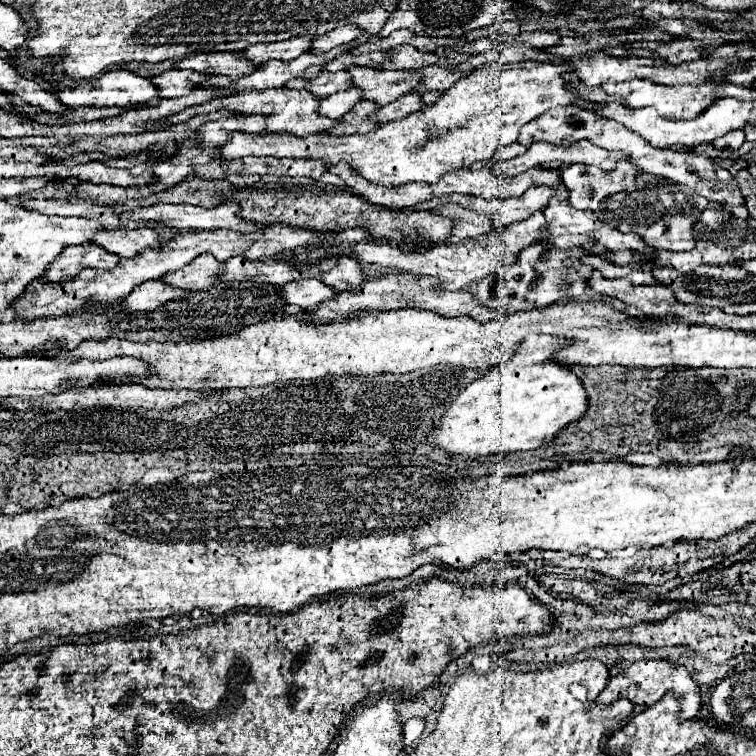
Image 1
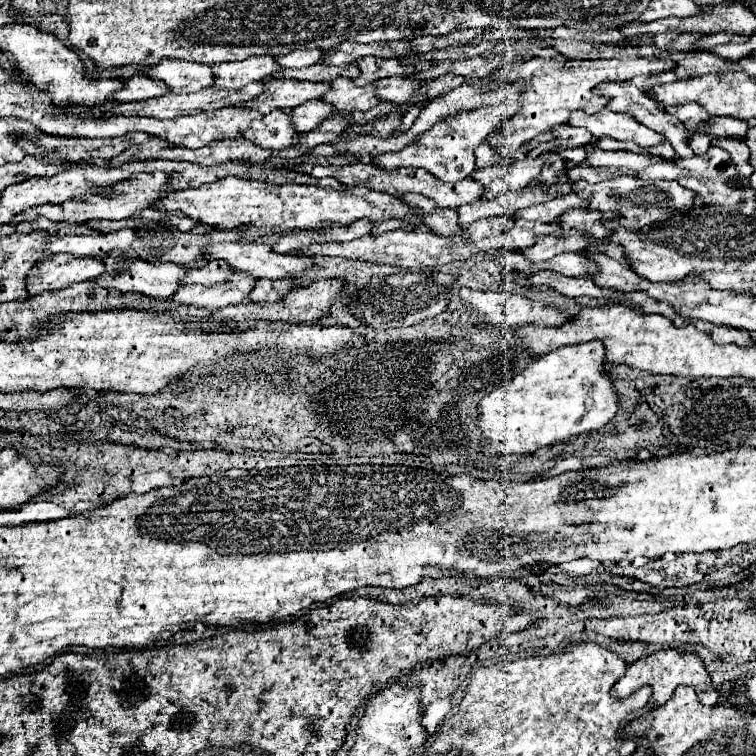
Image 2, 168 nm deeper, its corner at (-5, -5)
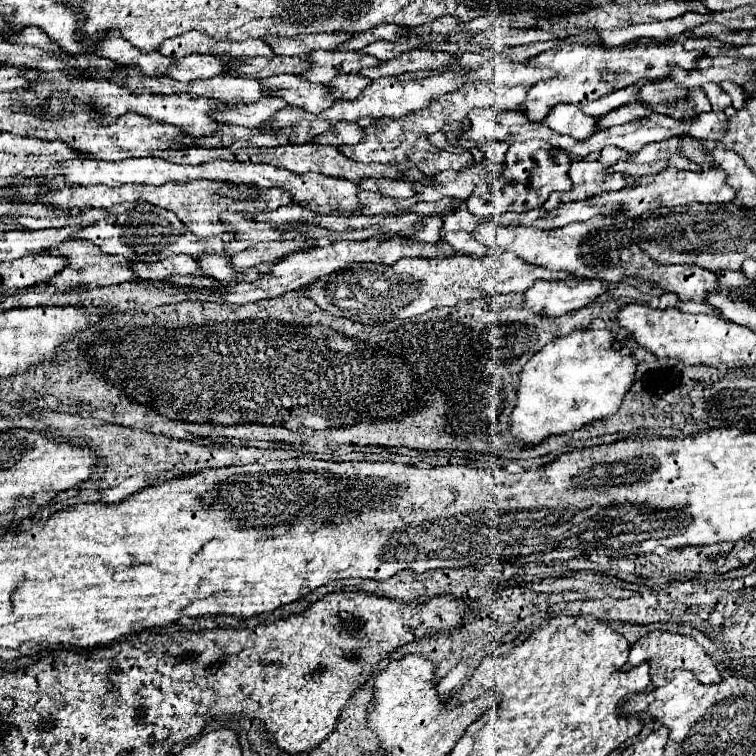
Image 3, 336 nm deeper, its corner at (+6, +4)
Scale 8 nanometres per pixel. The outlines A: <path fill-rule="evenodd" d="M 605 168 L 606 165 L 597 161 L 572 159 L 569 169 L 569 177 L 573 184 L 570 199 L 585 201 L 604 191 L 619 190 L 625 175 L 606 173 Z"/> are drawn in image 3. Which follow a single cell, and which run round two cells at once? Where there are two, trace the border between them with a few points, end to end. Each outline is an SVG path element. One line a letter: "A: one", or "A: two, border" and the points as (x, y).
A: one

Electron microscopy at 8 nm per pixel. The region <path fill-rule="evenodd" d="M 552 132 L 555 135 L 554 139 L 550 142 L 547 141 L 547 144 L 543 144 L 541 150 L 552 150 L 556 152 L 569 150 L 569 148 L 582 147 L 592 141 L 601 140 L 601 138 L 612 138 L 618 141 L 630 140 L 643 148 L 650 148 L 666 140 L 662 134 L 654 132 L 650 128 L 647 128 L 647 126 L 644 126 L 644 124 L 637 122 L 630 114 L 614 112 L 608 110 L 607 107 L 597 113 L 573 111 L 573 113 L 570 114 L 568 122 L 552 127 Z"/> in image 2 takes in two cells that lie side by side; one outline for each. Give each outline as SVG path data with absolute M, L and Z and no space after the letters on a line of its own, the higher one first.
M607 107L597 113L573 111L566 123L569 126L588 130L593 141L601 140L601 138L630 140L639 144L640 147L650 148L666 140L662 134L637 122L630 114L614 112Z
M561 124L559 126L552 127L552 132L555 137L552 141L541 146L541 150L569 150L569 148L577 148L587 145L593 141L590 132L584 128L577 128L569 126L569 124Z

